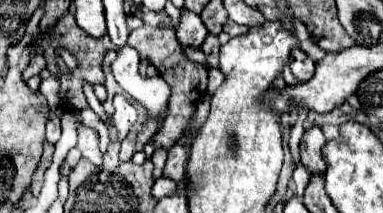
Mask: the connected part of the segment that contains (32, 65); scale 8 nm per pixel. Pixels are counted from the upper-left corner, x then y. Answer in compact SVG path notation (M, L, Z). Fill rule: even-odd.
M35 56L31 62L29 62L29 66L27 66L27 70L23 72L23 78L25 80L29 80L31 76L35 76L35 74L39 74L41 70L45 68L45 60L41 58L41 56Z

